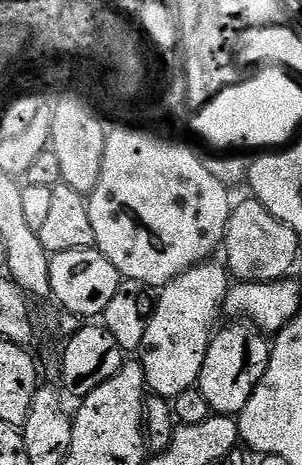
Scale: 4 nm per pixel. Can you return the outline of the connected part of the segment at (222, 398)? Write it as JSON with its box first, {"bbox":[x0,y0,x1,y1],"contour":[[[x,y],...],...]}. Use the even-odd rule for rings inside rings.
{"bbox":[197,320,272,416],"contour":[[[246,320],[232,323],[212,337],[197,383],[201,396],[205,396],[209,408],[219,416],[238,416],[243,411],[245,404],[249,404],[249,396],[253,396],[257,384],[265,376],[271,359],[272,343],[262,330]]]}

